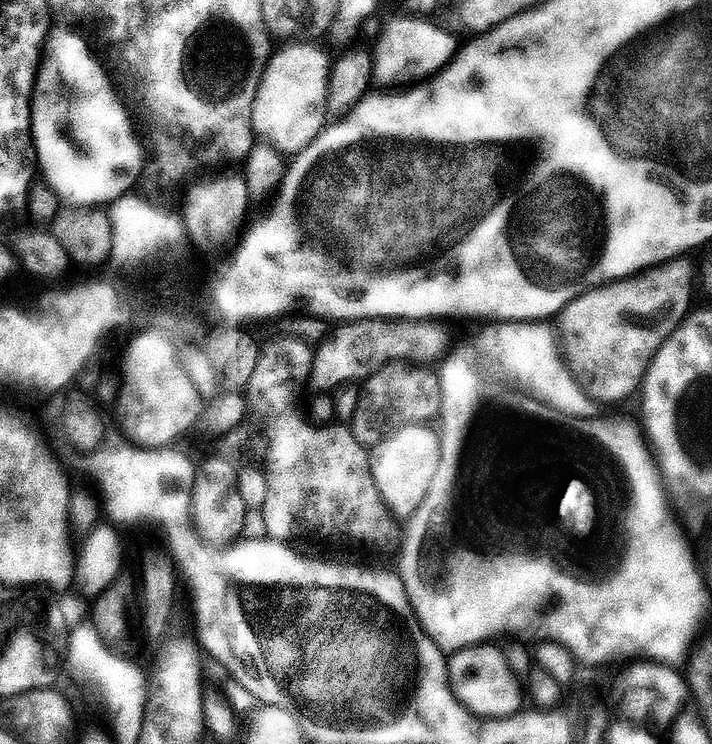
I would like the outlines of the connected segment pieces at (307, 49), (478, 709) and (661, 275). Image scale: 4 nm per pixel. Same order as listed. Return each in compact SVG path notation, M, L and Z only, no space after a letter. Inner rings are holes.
M294 42L285 45L284 50L280 49L269 59L268 64L264 69L264 73L260 78L259 86L256 88L255 102L252 104L252 130L253 133L267 145L275 148L284 154L295 154L302 151L306 146L314 140L316 136L319 136L327 127L328 118L326 114L330 112L329 107L329 81L331 76L331 59L328 60L327 54L318 46L314 44L306 44L307 42Z
M477 646L451 653L448 660L448 683L456 698L472 715L502 720L521 711L520 684L517 673L512 671L503 651L494 646Z
M676 257L627 280L592 288L557 317L556 330L569 371L595 403L614 404L639 391L658 350L691 311L694 268L690 261Z

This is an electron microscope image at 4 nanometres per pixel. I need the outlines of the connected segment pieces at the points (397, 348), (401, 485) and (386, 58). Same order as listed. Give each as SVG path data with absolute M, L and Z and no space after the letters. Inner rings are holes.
M354 320L344 322L312 357L310 381L320 394L328 394L341 386L348 386L364 371L375 373L397 362L439 361L449 351L448 332L443 323L435 320Z
M417 423L402 426L390 436L385 435L369 455L376 489L389 511L402 520L409 519L424 500L441 456L439 433L431 425Z
M403 14L384 28L372 59L375 83L408 86L423 78L434 76L451 63L458 51L458 43L444 28L431 24L430 19L415 14Z

